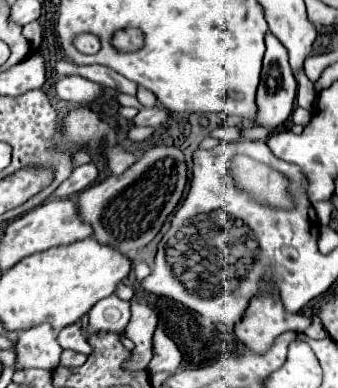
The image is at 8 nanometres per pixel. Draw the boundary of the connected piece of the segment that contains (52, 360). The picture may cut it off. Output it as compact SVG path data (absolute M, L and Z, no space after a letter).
M37 325L27 329L17 343L17 367L39 367L57 371L61 367L61 345L57 343L57 331L49 325Z

